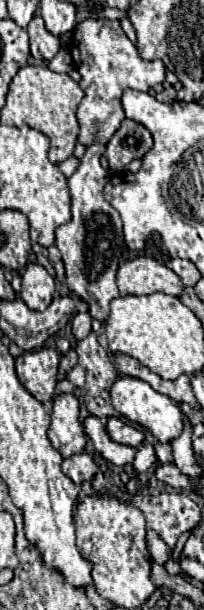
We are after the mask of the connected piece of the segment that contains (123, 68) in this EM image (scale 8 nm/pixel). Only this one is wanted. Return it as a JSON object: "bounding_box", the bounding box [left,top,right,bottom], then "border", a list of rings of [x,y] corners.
{"bounding_box":[72,17,166,147],"border":[[[90,17],[76,27],[72,37],[72,55],[76,71],[80,73],[78,85],[84,91],[84,99],[80,101],[76,111],[80,123],[78,143],[82,143],[84,147],[92,143],[106,145],[120,127],[120,123],[124,121],[124,111],[120,103],[122,93],[126,89],[148,91],[156,83],[164,83],[166,75],[164,63],[160,59],[144,61],[138,55],[136,45],[124,35],[118,21],[96,19],[96,17]]]}

